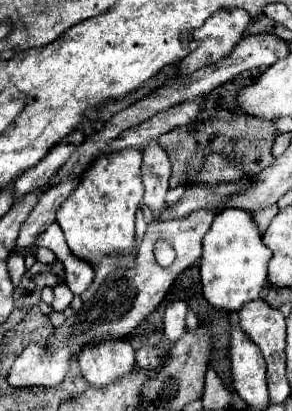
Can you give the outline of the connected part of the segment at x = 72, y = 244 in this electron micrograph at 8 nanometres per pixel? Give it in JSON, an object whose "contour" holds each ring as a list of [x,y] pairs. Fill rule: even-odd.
{"contour":[[[134,147],[96,157],[96,161],[84,171],[80,185],[56,213],[56,221],[64,231],[70,251],[82,259],[96,263],[96,279],[81,295],[84,302],[93,297],[100,287],[100,279],[104,279],[112,269],[134,265],[134,217],[144,197],[140,161],[142,153]],[[112,253],[124,253],[124,257],[114,259],[110,257]]]}

